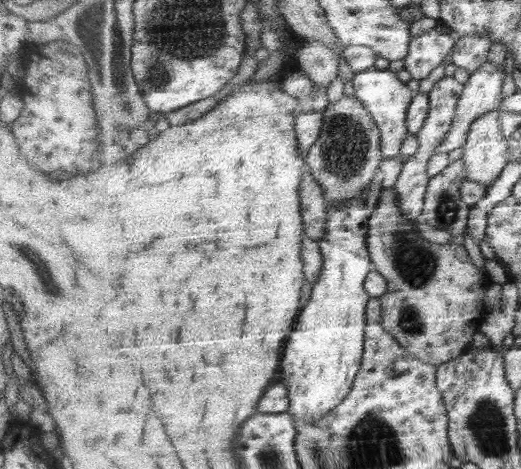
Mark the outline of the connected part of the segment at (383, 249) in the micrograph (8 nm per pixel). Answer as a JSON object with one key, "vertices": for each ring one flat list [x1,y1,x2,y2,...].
{"vertices":[[384,187,381,200,370,219,370,233,367,233,373,268,388,281,387,293,380,297,383,304,381,324,394,334,394,338,407,352,419,360,440,366,469,351,475,333,479,332,481,323,489,316,483,303,493,281,489,275,479,272,464,245,441,245,427,241,419,233,418,221,411,221,399,207,398,194,394,189,387,190]]}

